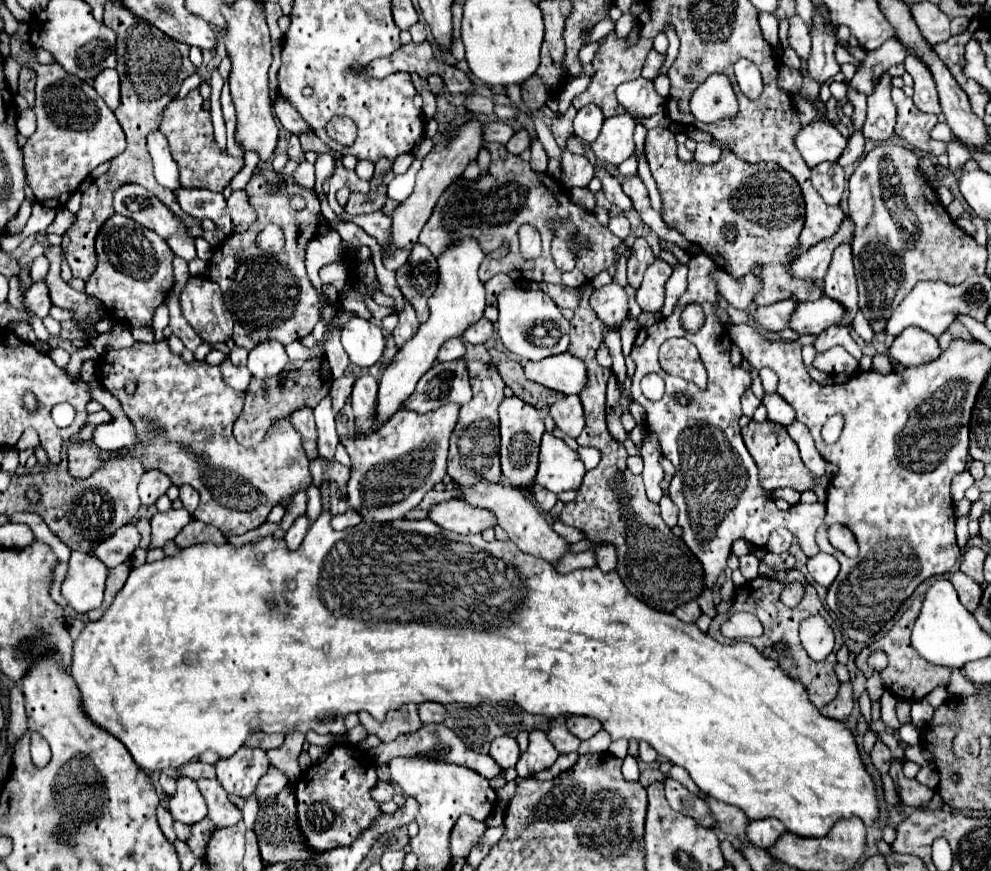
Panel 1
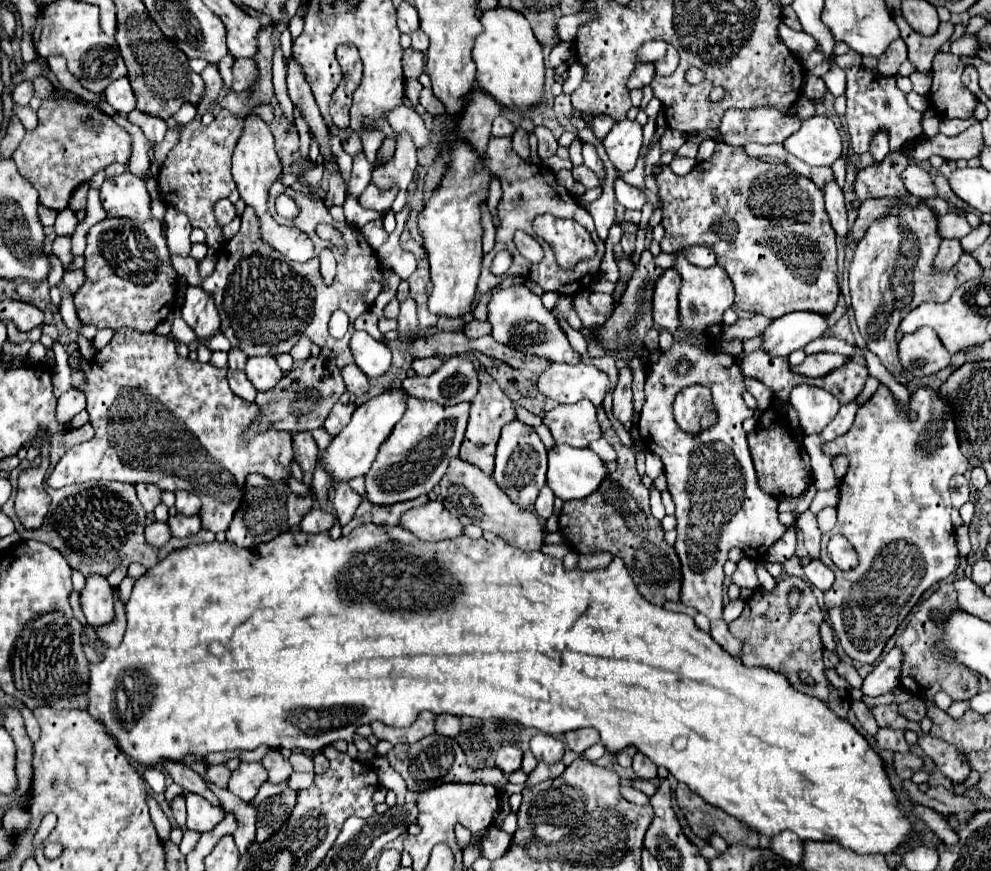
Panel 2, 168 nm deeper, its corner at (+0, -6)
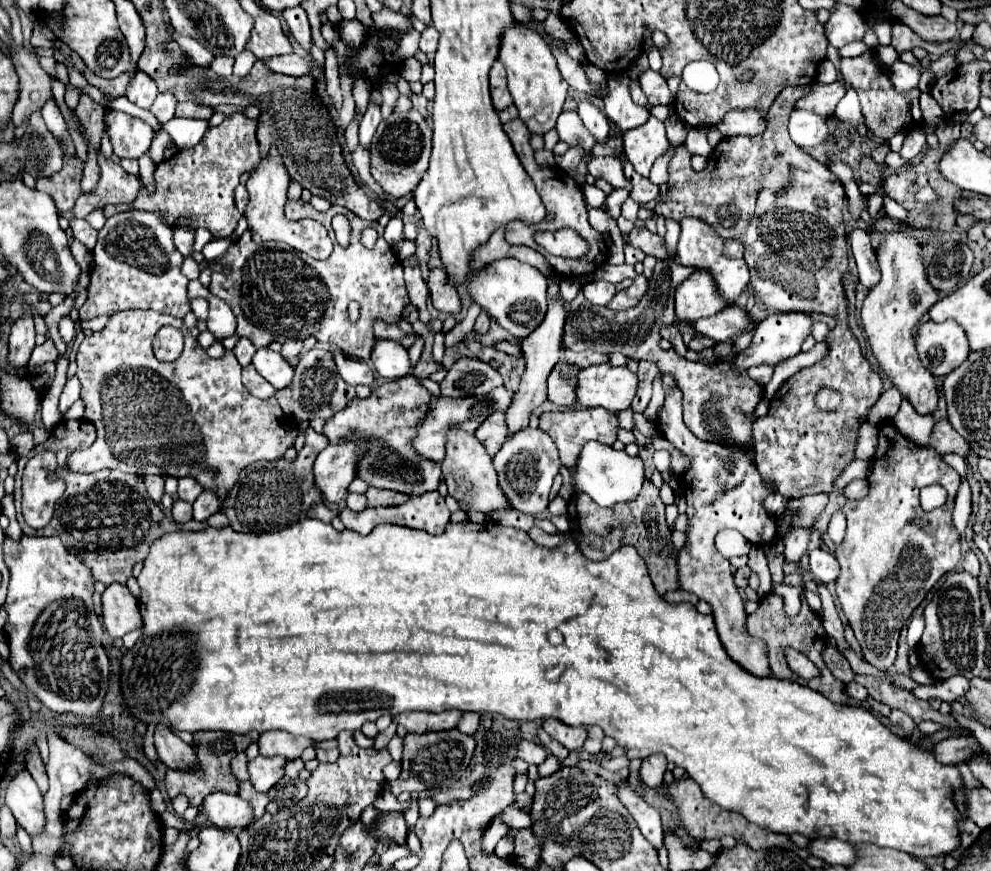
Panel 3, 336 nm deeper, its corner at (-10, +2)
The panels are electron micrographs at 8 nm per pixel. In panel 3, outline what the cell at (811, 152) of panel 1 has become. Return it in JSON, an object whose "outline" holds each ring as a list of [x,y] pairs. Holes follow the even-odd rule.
{"outline":[[[793,111],[789,119],[789,135],[801,149],[811,149],[829,139],[829,125],[825,117],[809,111]]]}

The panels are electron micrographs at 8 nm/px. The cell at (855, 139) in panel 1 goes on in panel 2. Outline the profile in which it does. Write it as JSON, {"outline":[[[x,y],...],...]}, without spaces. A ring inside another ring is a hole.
{"outline":[[[847,67],[847,127],[851,135],[851,145],[857,155],[869,149],[869,141],[875,133],[887,131],[893,133],[893,151],[901,153],[903,145],[907,147],[909,141],[915,141],[923,135],[921,131],[921,115],[919,111],[911,109],[905,93],[895,85],[895,77],[885,77],[879,71],[865,69],[865,67]]]}

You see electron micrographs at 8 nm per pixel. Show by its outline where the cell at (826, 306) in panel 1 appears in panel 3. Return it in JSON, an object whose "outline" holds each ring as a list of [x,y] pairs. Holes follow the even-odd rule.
{"outline":[[[771,313],[765,317],[753,331],[753,343],[743,351],[743,355],[737,355],[737,367],[749,369],[753,365],[777,365],[783,359],[789,359],[801,351],[803,341],[811,335],[815,319],[809,313]]]}

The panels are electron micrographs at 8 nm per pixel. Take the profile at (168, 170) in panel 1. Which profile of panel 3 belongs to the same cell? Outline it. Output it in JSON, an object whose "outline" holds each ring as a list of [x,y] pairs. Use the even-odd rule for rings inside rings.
{"outline":[[[159,93],[149,111],[157,117],[161,125],[165,125],[175,117],[175,105],[177,105],[177,99],[173,93]]]}

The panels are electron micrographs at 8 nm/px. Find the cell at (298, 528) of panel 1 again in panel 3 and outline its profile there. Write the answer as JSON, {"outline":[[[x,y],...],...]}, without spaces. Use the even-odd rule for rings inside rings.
{"outline":[[[431,491],[431,493],[423,493],[419,497],[411,497],[407,503],[403,505],[395,505],[395,507],[373,507],[373,509],[363,509],[361,513],[351,511],[351,509],[341,509],[339,511],[339,519],[343,521],[345,529],[357,531],[359,535],[367,535],[375,525],[381,523],[393,523],[393,525],[403,525],[403,527],[413,527],[413,529],[423,529],[427,533],[433,535],[441,535],[447,527],[447,523],[451,521],[451,511],[445,505],[445,499],[439,495],[439,491]]]}

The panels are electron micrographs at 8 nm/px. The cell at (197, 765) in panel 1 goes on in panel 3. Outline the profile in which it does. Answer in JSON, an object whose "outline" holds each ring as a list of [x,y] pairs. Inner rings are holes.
{"outline":[[[239,753],[239,755],[231,761],[231,773],[233,773],[239,781],[249,779],[249,773],[247,773],[247,757],[245,757],[245,753]]]}

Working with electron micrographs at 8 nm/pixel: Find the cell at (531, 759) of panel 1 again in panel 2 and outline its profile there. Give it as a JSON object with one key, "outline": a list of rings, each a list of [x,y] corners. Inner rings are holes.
{"outline":[[[537,733],[535,737],[531,737],[531,751],[537,759],[541,759],[545,763],[557,763],[563,759],[565,743],[555,737],[549,737],[545,733]]]}

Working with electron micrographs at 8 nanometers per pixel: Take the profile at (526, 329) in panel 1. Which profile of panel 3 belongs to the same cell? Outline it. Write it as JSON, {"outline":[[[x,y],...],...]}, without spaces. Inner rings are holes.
{"outline":[[[505,257],[493,261],[485,267],[487,277],[473,277],[469,283],[469,293],[475,303],[479,303],[489,315],[497,319],[497,323],[509,331],[515,339],[523,339],[531,335],[531,331],[545,319],[547,313],[547,279],[531,265],[521,263],[513,257]]]}

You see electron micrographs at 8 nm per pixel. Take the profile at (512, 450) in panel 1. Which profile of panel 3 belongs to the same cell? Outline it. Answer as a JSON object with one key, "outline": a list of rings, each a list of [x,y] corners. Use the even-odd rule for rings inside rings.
{"outline":[[[529,425],[523,427],[523,431],[517,431],[517,435],[507,437],[501,451],[493,457],[493,463],[499,475],[499,487],[503,489],[505,497],[511,501],[511,505],[517,511],[539,515],[541,511],[547,509],[549,505],[547,495],[555,475],[561,469],[561,461],[559,461],[555,441],[545,431],[541,431],[539,427],[533,429]]]}

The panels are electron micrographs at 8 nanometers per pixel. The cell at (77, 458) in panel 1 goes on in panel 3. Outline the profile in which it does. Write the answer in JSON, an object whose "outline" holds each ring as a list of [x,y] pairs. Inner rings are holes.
{"outline":[[[119,311],[115,313],[109,323],[105,325],[105,329],[93,333],[91,337],[85,337],[83,343],[79,345],[79,353],[77,353],[77,377],[81,381],[81,399],[85,403],[85,419],[91,421],[95,427],[97,427],[97,439],[91,447],[87,449],[77,449],[75,453],[69,455],[67,459],[67,469],[71,473],[95,473],[95,471],[101,471],[101,469],[119,469],[123,473],[137,473],[137,475],[163,475],[163,477],[193,477],[195,481],[199,481],[205,489],[209,491],[215,491],[215,495],[219,497],[219,503],[221,503],[221,511],[223,511],[223,503],[227,501],[227,493],[231,493],[231,487],[235,487],[235,483],[239,481],[239,473],[249,465],[249,463],[255,463],[255,461],[279,461],[285,451],[289,447],[293,447],[297,435],[301,433],[301,427],[295,425],[287,415],[283,415],[279,403],[271,397],[271,399],[257,399],[253,397],[245,385],[241,383],[241,365],[239,361],[235,359],[233,351],[225,351],[223,357],[219,359],[211,359],[207,355],[207,351],[199,345],[199,343],[193,343],[193,337],[189,333],[189,329],[183,325],[181,319],[177,317],[171,317],[171,315],[163,315],[163,313],[157,313],[157,311]],[[163,325],[171,325],[171,327],[179,327],[183,331],[183,337],[185,337],[185,347],[183,347],[183,353],[173,361],[173,363],[161,363],[155,359],[153,355],[153,349],[151,349],[151,341],[155,337],[155,333],[163,327]]]}

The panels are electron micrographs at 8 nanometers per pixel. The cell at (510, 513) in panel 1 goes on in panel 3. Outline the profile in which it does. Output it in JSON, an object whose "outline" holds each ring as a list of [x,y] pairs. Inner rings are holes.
{"outline":[[[451,429],[447,433],[447,457],[441,465],[443,469],[443,479],[449,487],[449,495],[457,499],[459,507],[463,511],[481,511],[481,513],[493,513],[497,509],[509,509],[511,503],[507,503],[507,497],[503,495],[493,459],[487,455],[485,447],[477,441],[475,435],[467,435],[461,429]]]}

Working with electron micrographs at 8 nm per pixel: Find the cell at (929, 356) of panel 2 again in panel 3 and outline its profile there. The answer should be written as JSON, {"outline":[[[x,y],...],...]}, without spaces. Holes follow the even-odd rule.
{"outline":[[[929,321],[919,325],[915,347],[923,367],[935,377],[951,373],[969,355],[967,337],[955,321],[943,321],[941,325]]]}

